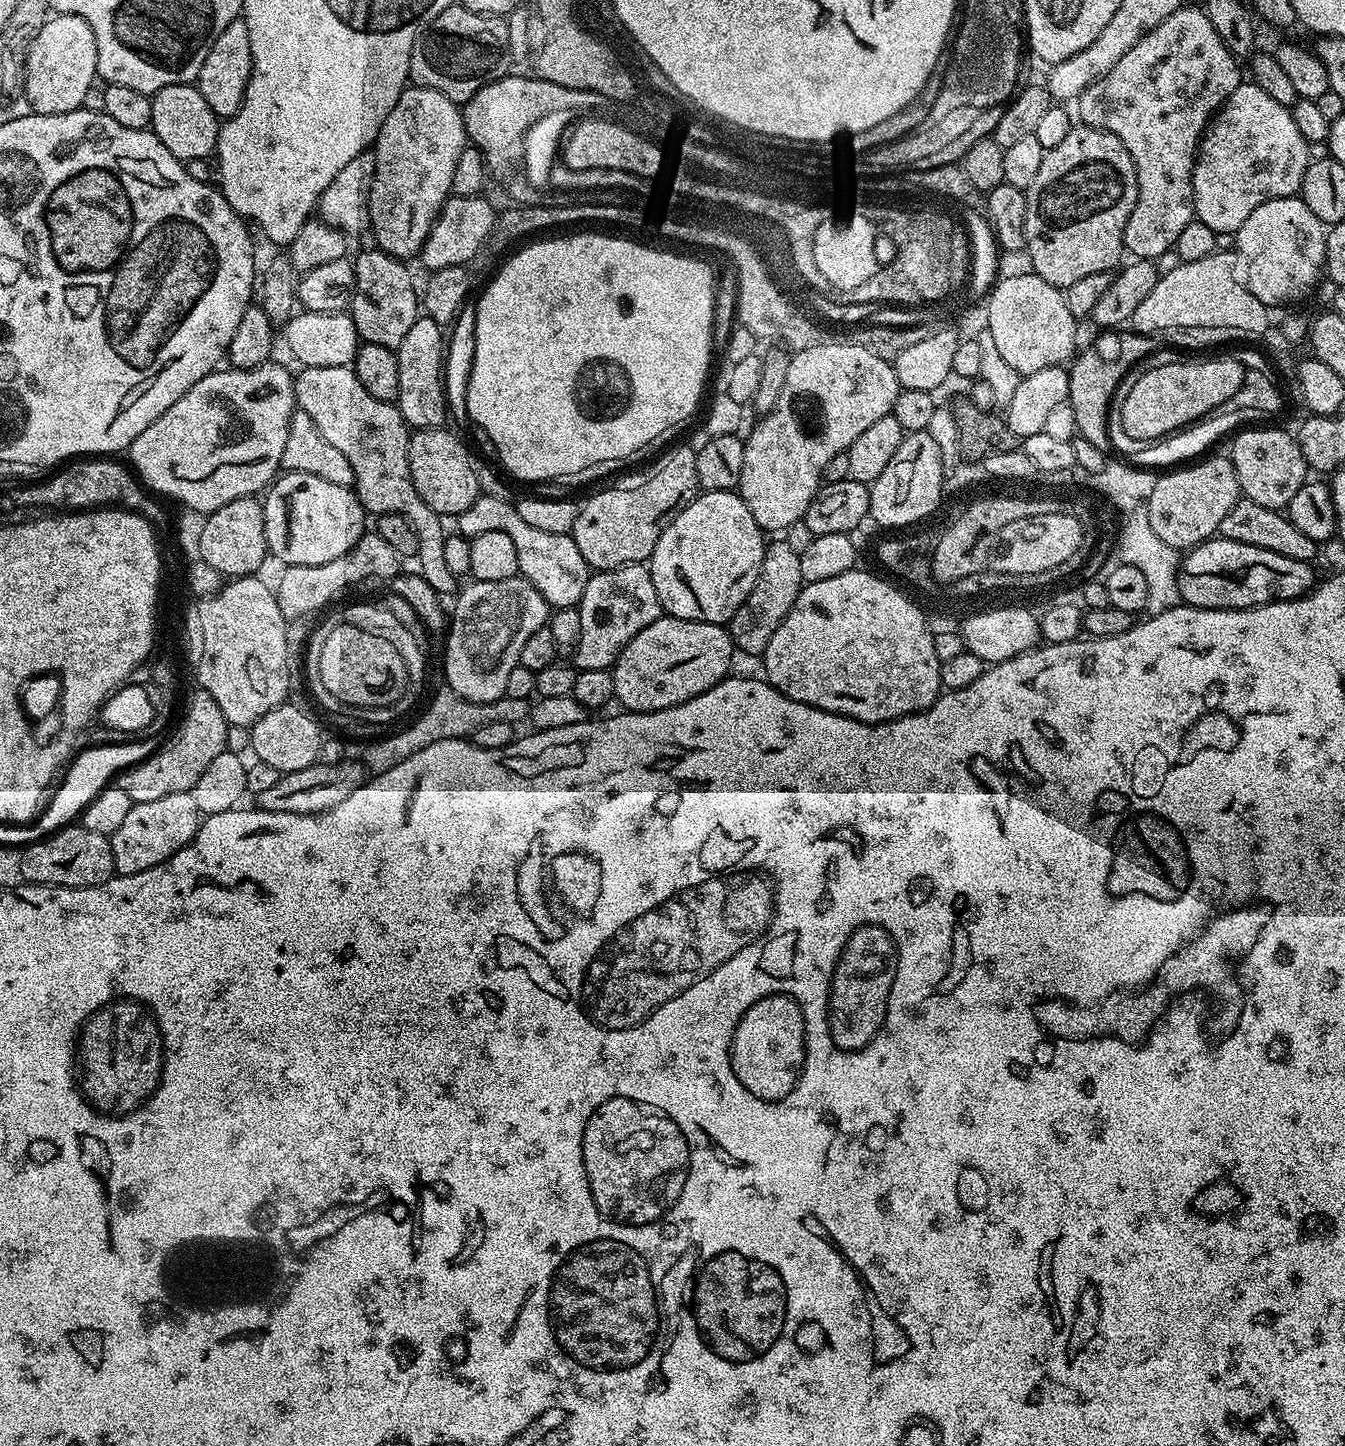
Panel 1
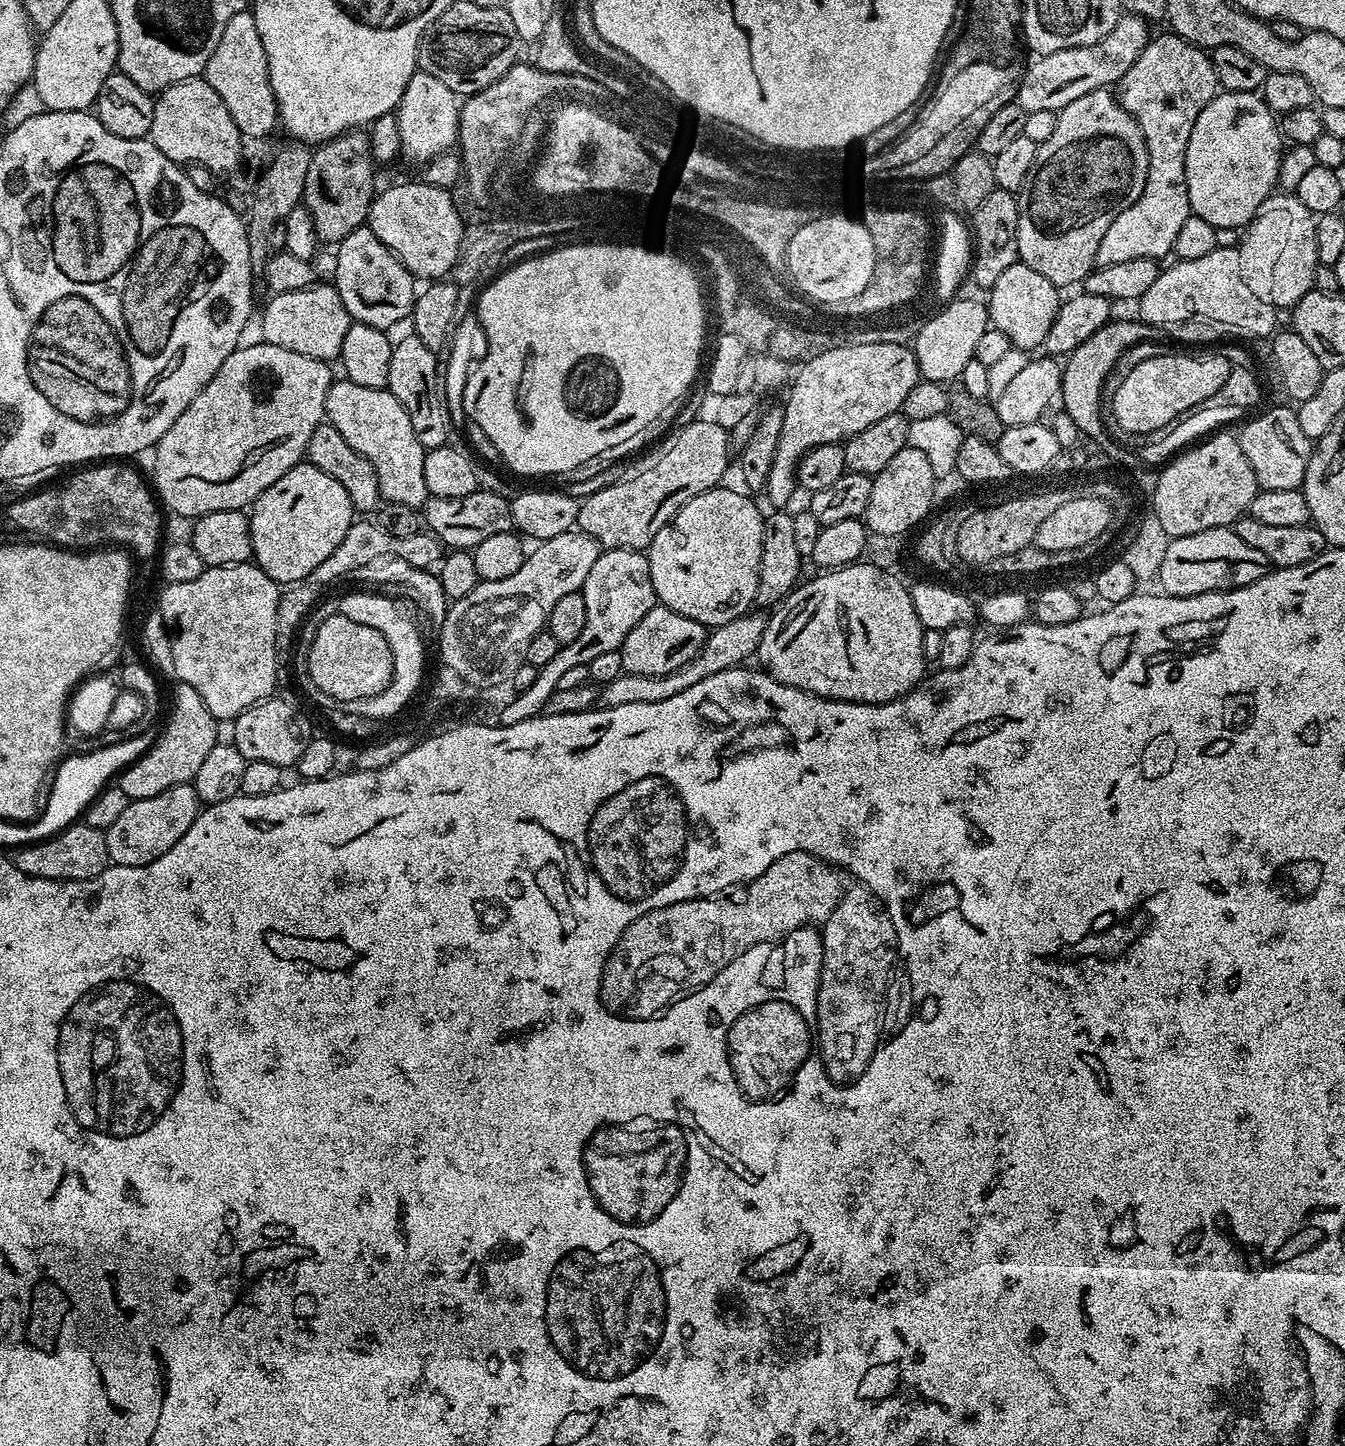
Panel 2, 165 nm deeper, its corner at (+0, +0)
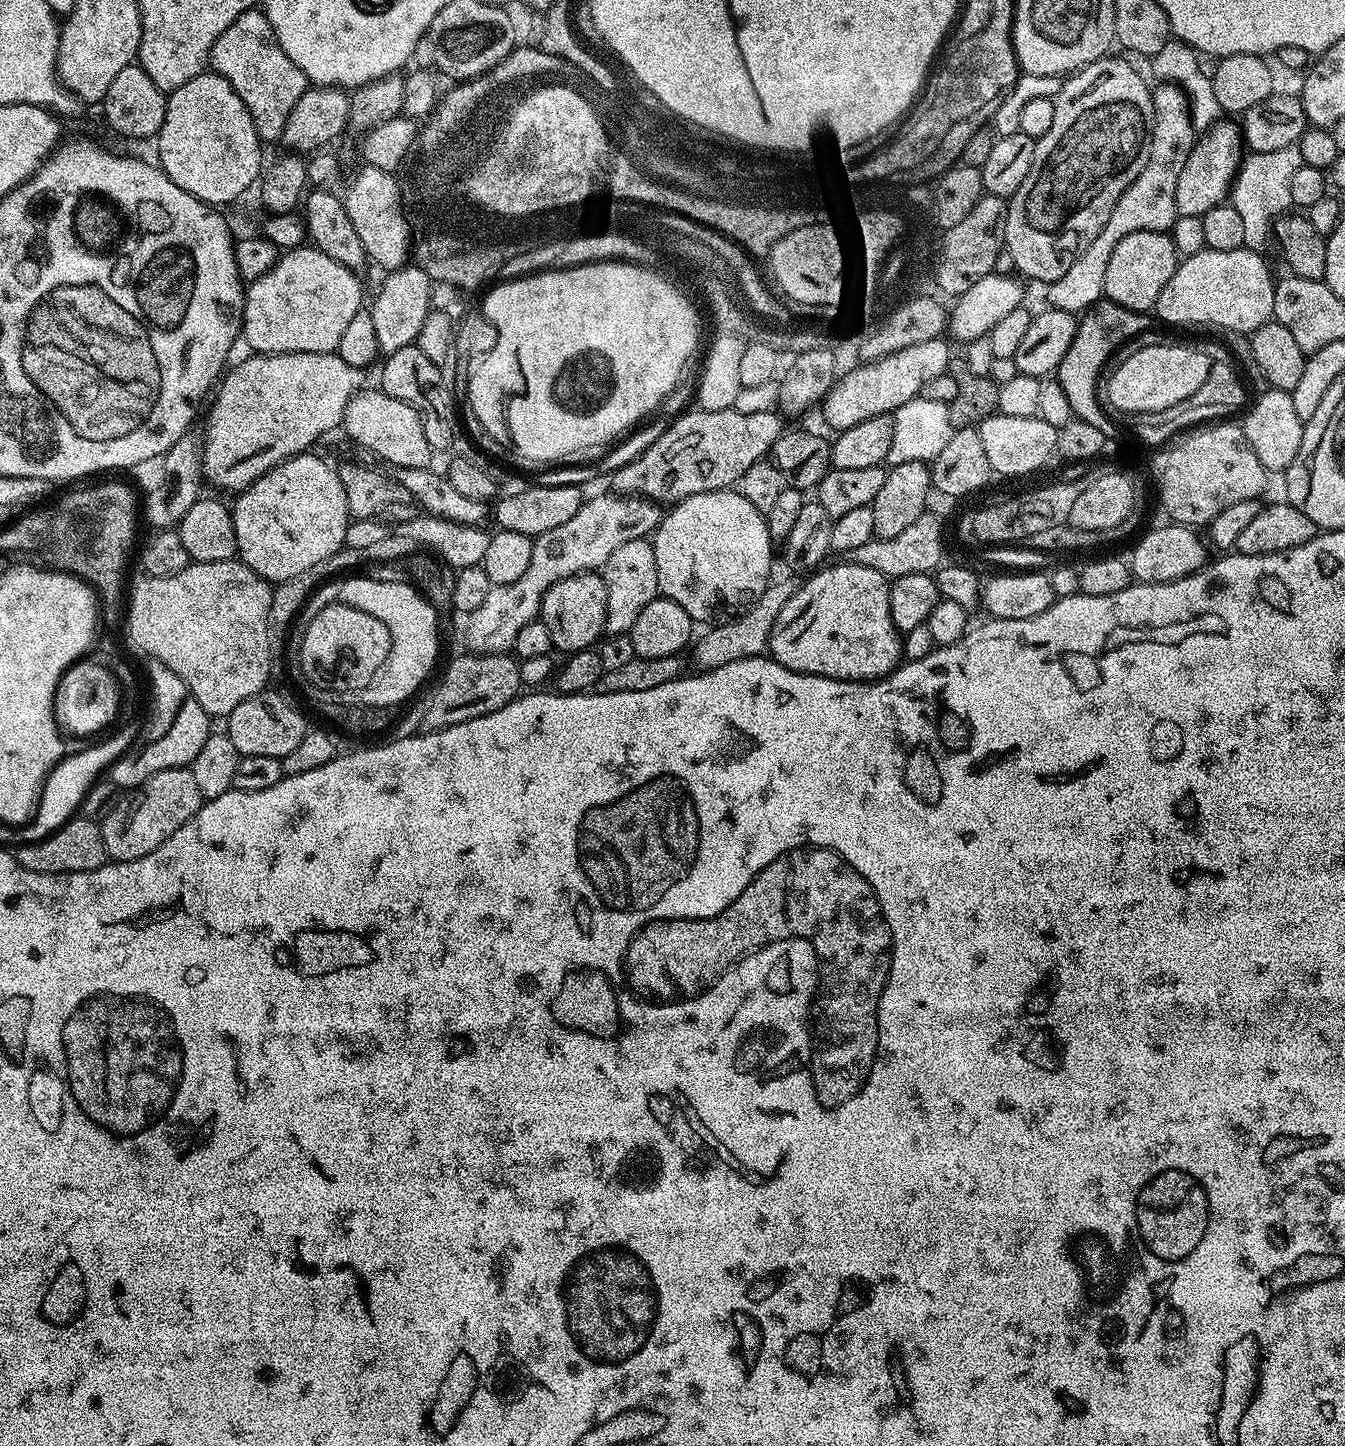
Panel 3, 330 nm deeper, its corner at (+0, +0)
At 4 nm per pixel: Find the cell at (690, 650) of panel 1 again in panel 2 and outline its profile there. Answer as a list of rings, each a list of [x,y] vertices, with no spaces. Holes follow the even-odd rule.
[[[657,606],[626,634],[626,638],[619,648],[622,654],[622,666],[630,674],[646,674],[647,676],[661,676],[670,674],[693,660],[704,645],[706,629],[703,624],[694,622],[674,610]]]

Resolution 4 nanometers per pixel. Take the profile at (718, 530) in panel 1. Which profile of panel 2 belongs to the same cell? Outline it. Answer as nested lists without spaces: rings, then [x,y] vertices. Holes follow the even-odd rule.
[[[717,486],[698,494],[698,498],[690,498],[676,517],[658,530],[654,542],[646,550],[657,601],[665,608],[703,624],[708,630],[734,622],[734,618],[745,615],[756,604],[758,570],[762,562],[762,511],[751,495],[724,487]]]

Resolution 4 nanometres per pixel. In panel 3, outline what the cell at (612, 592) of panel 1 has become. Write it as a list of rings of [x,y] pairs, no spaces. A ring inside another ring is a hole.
[[[651,539],[622,542],[614,554],[605,562],[602,575],[606,582],[606,626],[608,636],[622,636],[631,633],[638,614],[660,596],[658,566],[654,566],[654,550]]]

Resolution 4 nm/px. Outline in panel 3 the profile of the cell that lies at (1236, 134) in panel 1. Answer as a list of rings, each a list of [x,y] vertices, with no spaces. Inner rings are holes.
[[[1217,122],[1197,139],[1192,147],[1190,158],[1186,158],[1186,167],[1178,178],[1178,187],[1174,193],[1174,206],[1177,216],[1202,217],[1212,207],[1218,207],[1229,199],[1232,183],[1240,169],[1242,161],[1242,132],[1232,124]]]

